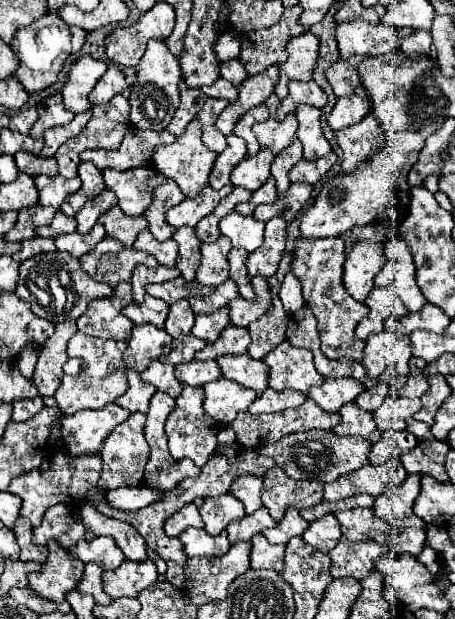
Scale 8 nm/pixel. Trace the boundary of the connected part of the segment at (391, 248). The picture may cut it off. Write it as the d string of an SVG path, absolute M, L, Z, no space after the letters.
M389 240L385 244L385 266L375 276L375 284L393 286L409 312L417 312L427 304L415 282L413 256L403 240Z

